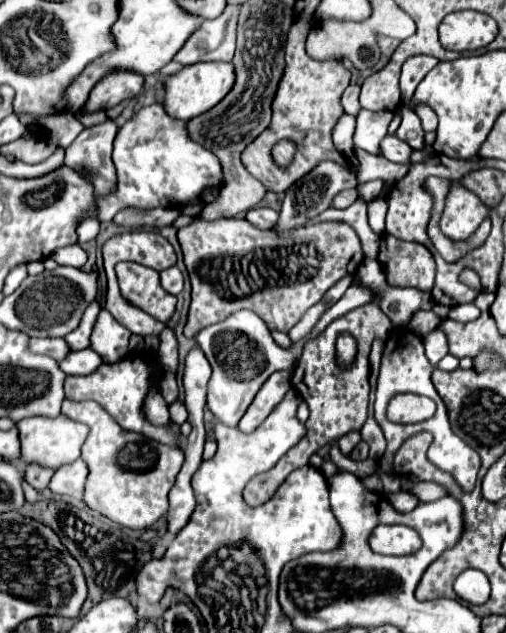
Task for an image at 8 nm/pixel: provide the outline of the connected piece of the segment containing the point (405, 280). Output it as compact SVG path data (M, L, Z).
M381 237L381 263L387 283L393 287L415 287L431 291L435 283L435 261L425 245L399 241L397 237Z

